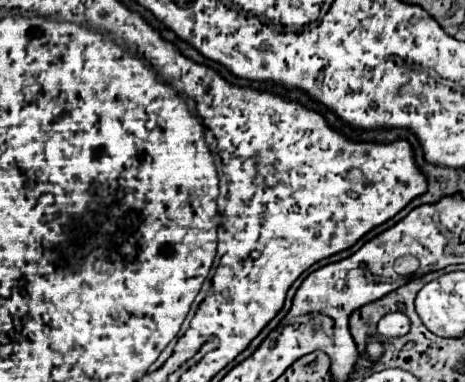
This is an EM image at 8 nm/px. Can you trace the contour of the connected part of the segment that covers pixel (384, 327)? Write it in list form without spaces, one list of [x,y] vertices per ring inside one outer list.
[[[401,312],[387,314],[379,320],[379,334],[383,338],[395,338],[395,336],[403,336],[407,332],[409,332],[409,318]]]

